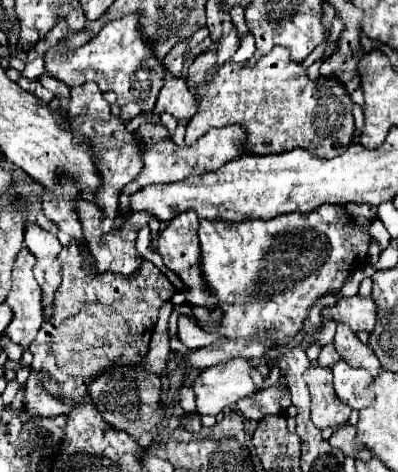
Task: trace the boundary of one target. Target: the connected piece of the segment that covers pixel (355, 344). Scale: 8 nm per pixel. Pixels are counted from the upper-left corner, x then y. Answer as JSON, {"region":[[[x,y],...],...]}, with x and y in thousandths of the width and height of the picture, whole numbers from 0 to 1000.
{"region":[[[849,686],[844,712],[839,712],[839,733],[844,733],[854,758],[869,763],[874,771],[915,775],[935,797],[955,792],[950,758],[940,754],[940,746],[920,729],[910,729],[899,720],[899,712],[884,699],[874,699],[874,691]]]}

